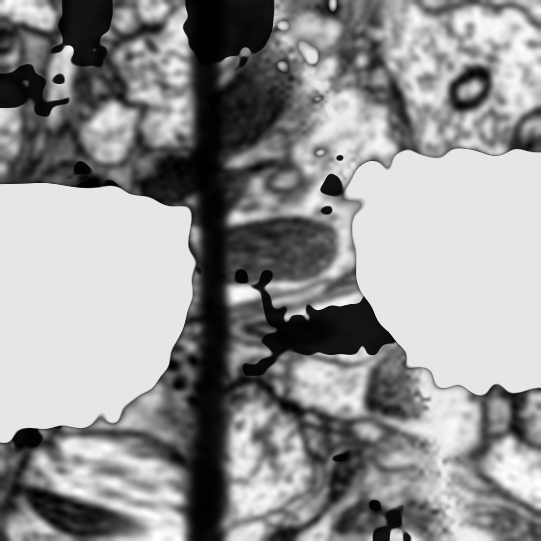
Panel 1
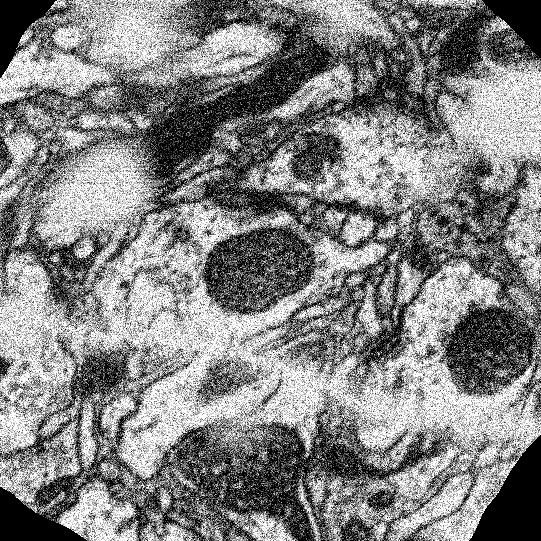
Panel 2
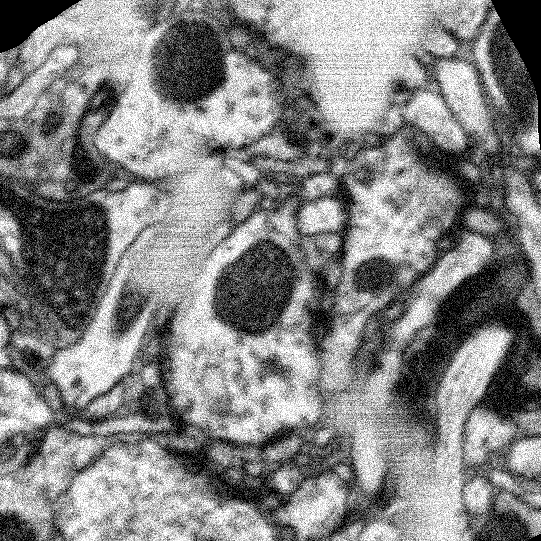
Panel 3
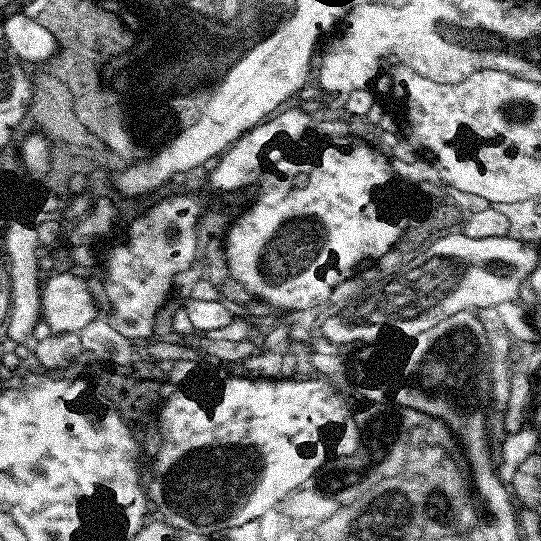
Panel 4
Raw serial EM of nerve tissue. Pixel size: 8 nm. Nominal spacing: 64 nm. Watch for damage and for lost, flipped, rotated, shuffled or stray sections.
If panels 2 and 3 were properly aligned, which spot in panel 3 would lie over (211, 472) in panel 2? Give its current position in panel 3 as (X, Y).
(64, 299)

